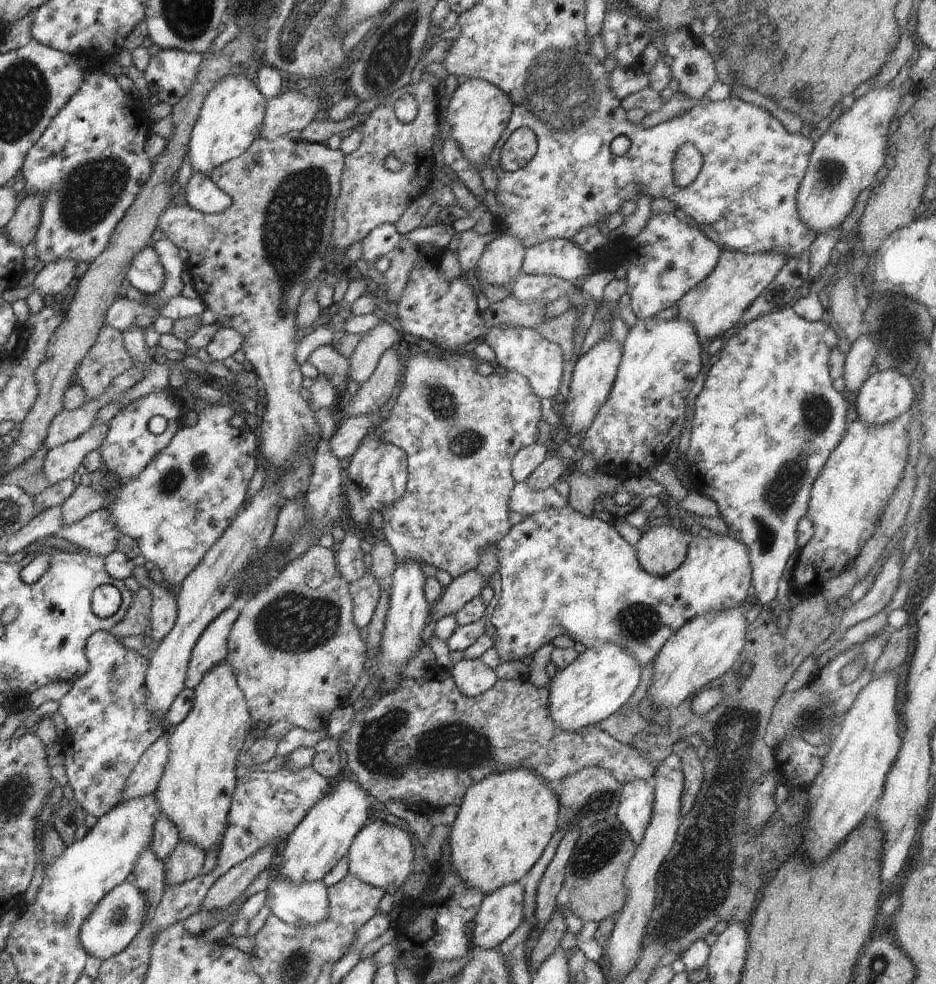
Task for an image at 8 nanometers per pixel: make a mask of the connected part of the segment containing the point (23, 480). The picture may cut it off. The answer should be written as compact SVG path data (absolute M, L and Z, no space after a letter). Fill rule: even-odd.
M43 445L26 462L16 466L8 474L3 474L2 483L20 486L32 497L40 496L44 490L48 490L51 486L50 482L44 478L44 470L42 470L48 452L48 448Z

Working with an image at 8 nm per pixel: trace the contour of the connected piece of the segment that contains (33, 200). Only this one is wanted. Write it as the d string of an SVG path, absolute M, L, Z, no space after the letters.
M42 194L28 195L18 206L14 218L1 231L6 232L6 236L16 242L18 246L26 248L28 244L35 240L40 220L42 218Z

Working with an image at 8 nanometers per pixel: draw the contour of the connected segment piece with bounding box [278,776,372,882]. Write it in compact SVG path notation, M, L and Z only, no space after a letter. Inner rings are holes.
M354 776L341 780L308 810L302 822L283 842L278 854L279 874L294 882L322 881L348 855L354 838L366 827L371 804L370 792Z

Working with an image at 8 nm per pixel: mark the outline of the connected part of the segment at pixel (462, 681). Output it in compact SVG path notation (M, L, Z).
M463 659L450 672L458 690L466 697L478 697L490 691L498 682L495 670L479 659Z

